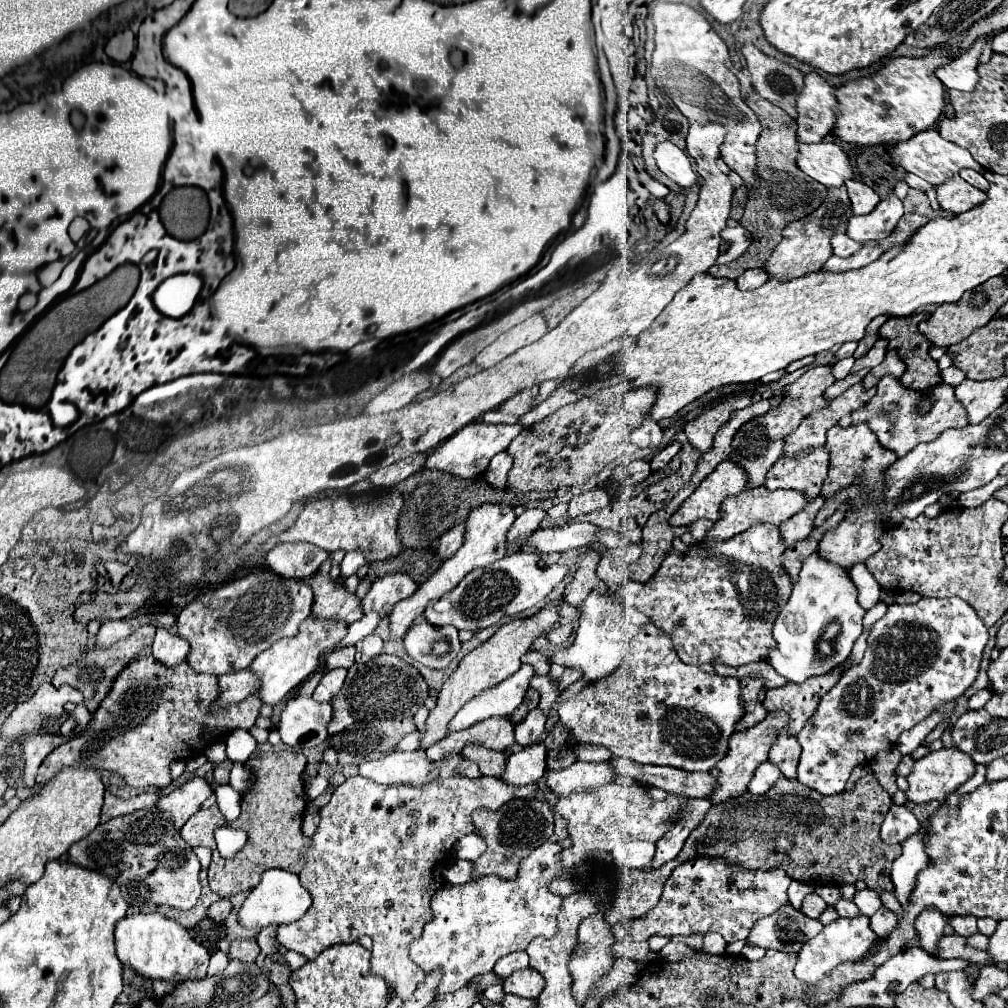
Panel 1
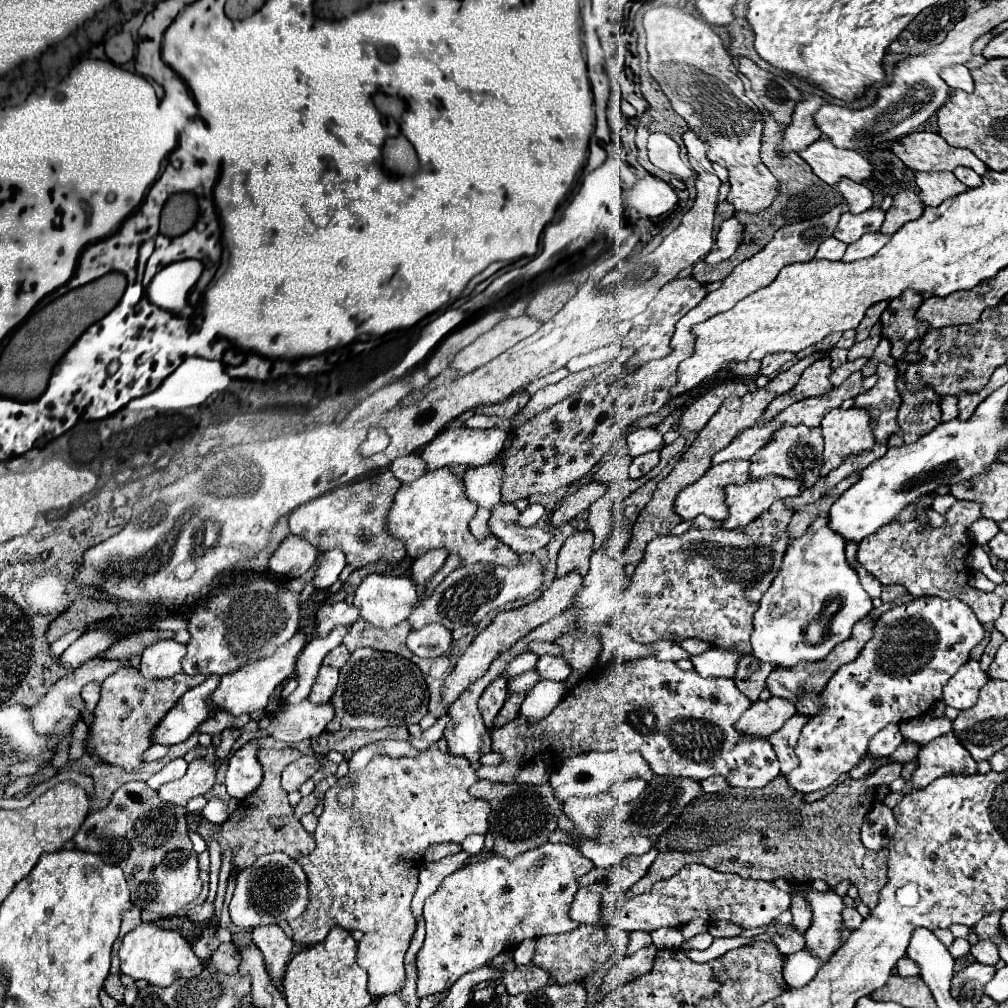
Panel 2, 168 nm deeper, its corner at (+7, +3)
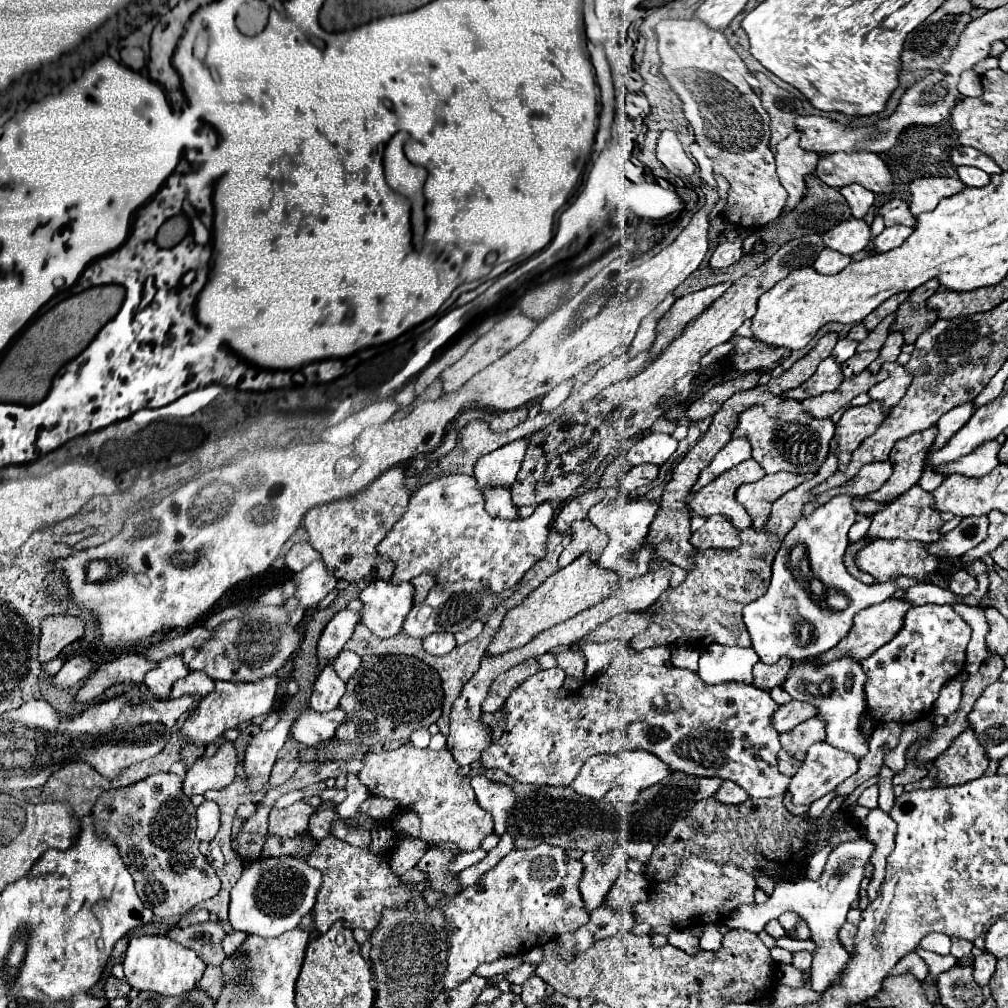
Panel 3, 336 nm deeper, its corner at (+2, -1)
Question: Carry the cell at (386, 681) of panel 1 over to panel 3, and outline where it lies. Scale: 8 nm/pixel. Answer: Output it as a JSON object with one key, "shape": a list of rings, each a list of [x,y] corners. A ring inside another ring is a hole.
{"shape":[[[369,655],[363,657],[357,675],[353,675],[353,679],[347,681],[347,695],[341,699],[341,709],[347,713],[347,717],[345,723],[335,733],[339,741],[363,745],[377,745],[385,741],[407,743],[417,727],[429,727],[441,717],[443,711],[441,679],[433,667],[429,667],[417,657]]]}

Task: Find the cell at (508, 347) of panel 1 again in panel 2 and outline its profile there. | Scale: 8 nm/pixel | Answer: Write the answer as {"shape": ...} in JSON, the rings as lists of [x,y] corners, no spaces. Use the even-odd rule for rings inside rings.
{"shape":[[[520,315],[520,317],[514,317],[514,319],[508,317],[508,319],[500,321],[488,333],[480,335],[474,343],[464,347],[454,357],[450,367],[460,371],[460,375],[466,375],[466,373],[486,365],[494,357],[502,355],[504,351],[514,347],[518,341],[530,337],[532,333],[538,331],[538,327],[540,327],[540,321],[536,321],[530,315]]]}

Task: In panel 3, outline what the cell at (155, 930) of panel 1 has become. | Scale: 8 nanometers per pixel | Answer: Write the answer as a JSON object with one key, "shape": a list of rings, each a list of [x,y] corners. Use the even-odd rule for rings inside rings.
{"shape":[[[133,937],[129,941],[125,961],[125,979],[137,991],[153,991],[159,995],[181,995],[197,985],[205,971],[205,963],[195,955],[195,951],[183,947],[181,943],[171,941],[169,937]]]}

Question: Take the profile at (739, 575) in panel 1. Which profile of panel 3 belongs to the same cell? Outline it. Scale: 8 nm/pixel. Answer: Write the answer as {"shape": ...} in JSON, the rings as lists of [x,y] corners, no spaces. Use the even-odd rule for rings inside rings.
{"shape":[[[833,437],[827,459],[819,467],[817,475],[781,495],[781,499],[773,503],[769,521],[761,531],[753,527],[739,531],[741,547],[737,551],[697,551],[697,555],[693,555],[695,567],[689,571],[687,579],[679,587],[667,589],[665,595],[661,595],[661,609],[653,617],[651,625],[645,633],[635,635],[629,645],[637,651],[657,645],[689,645],[701,651],[701,647],[709,647],[711,643],[749,647],[749,633],[745,631],[745,623],[741,623],[741,611],[747,603],[761,597],[765,587],[769,587],[773,555],[777,553],[777,547],[781,545],[781,539],[785,539],[789,527],[797,521],[797,515],[801,515],[803,505],[811,497],[811,489],[837,471],[835,449],[837,441]]]}

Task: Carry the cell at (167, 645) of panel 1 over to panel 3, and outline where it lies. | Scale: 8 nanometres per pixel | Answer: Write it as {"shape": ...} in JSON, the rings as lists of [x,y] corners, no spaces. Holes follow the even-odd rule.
{"shape":[[[173,655],[169,659],[159,661],[159,665],[145,675],[143,683],[149,687],[151,695],[155,695],[159,699],[169,699],[173,683],[177,679],[185,677],[187,673],[189,673],[189,669],[183,663],[183,657],[181,655]]]}

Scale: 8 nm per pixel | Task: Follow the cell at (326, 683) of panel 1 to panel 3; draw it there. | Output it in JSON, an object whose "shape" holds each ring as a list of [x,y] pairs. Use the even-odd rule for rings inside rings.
{"shape":[[[325,665],[323,671],[317,675],[313,695],[311,695],[311,709],[325,713],[339,707],[339,699],[345,695],[345,681],[335,673],[331,665]]]}

